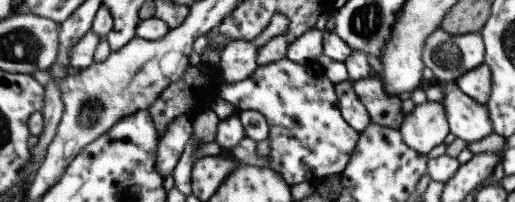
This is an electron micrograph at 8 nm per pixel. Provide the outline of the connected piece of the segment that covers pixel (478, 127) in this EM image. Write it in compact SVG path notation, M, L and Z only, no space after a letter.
M443 82L444 97L441 100L445 104L451 132L465 142L478 142L495 133L494 123L487 105L481 105L475 98L462 91L457 82Z

